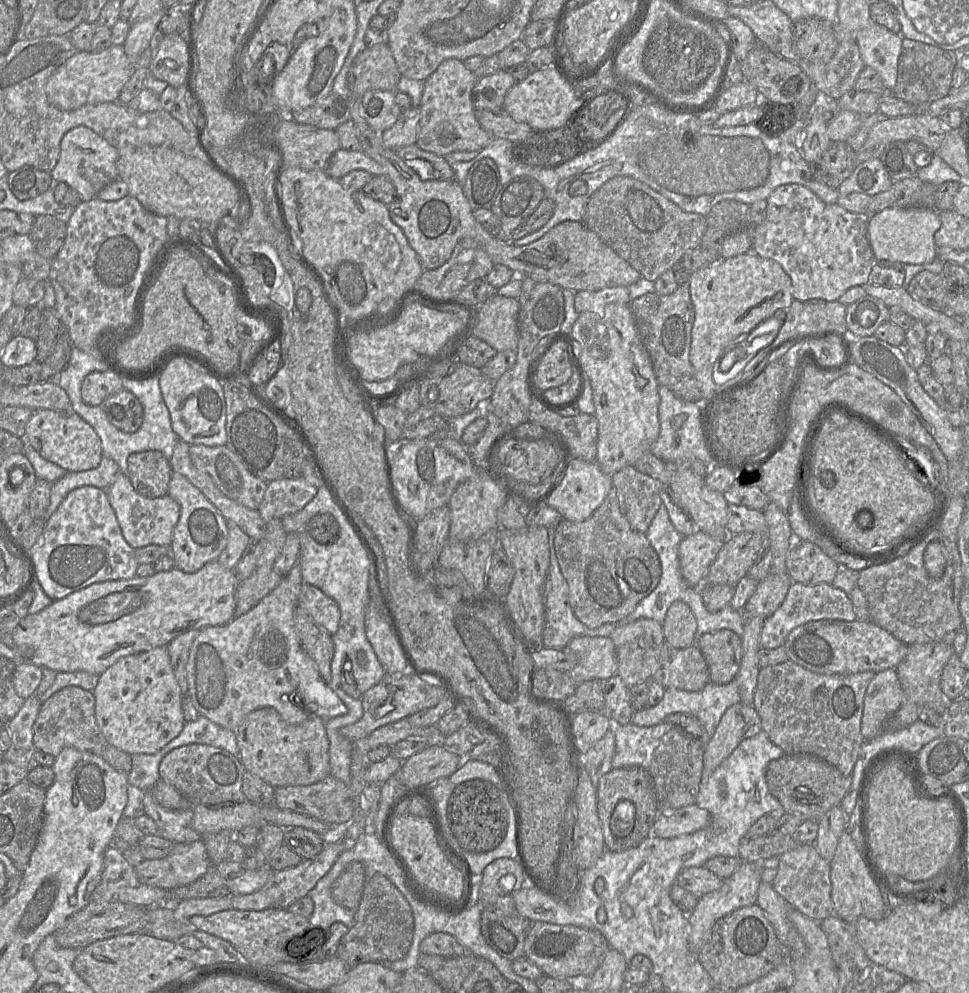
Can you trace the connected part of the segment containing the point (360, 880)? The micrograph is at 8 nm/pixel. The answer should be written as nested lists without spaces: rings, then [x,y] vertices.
[[[351,862],[331,886],[331,896],[335,903],[357,911],[365,883],[365,869],[361,862]]]

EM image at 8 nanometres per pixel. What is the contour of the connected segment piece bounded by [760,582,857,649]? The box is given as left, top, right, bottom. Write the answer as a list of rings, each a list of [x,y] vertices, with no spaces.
[[[792,582],[781,606],[771,616],[764,619],[760,635],[760,647],[775,649],[783,646],[788,634],[794,628],[810,621],[840,620],[852,622],[856,619],[852,601],[843,590],[827,583],[811,586]]]

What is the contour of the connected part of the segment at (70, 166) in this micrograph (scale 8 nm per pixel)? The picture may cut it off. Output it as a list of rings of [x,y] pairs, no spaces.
[[[85,126],[69,130],[60,143],[57,164],[50,172],[55,183],[64,182],[75,189],[82,201],[94,199],[108,184],[119,178],[118,150],[104,138]]]

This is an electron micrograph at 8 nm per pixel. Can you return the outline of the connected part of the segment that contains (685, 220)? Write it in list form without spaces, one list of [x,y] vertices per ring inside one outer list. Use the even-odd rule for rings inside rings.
[[[628,176],[611,178],[591,195],[583,224],[652,282],[672,269],[684,254],[699,247],[708,227],[705,216],[683,211],[662,194]]]

